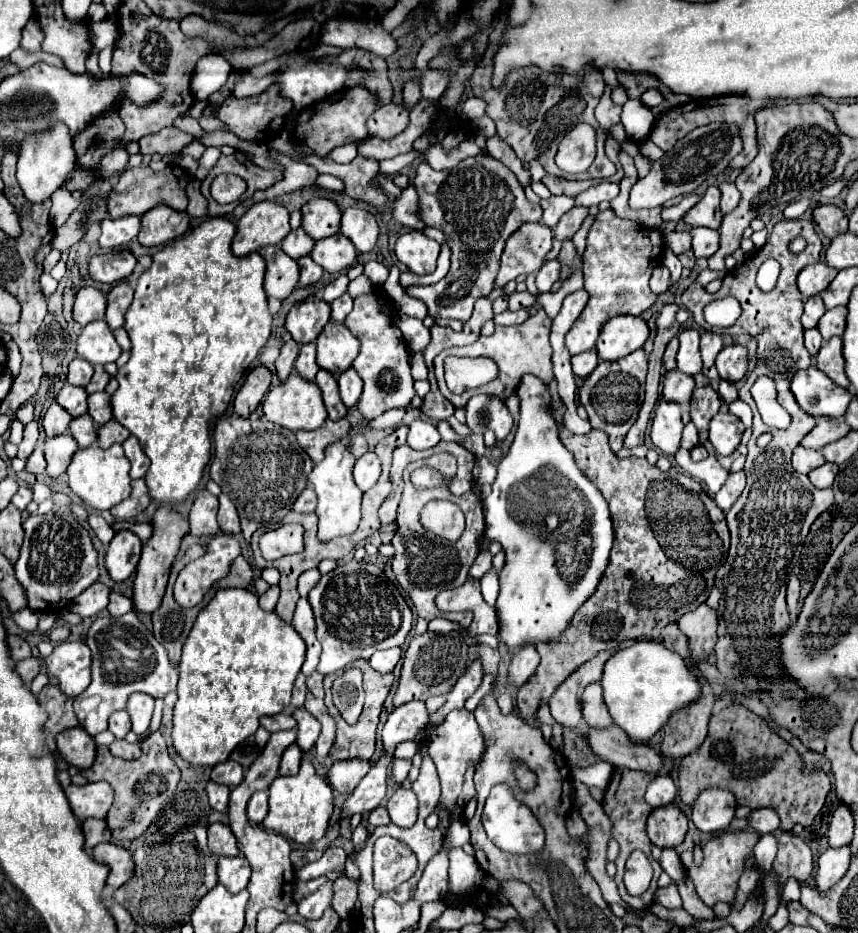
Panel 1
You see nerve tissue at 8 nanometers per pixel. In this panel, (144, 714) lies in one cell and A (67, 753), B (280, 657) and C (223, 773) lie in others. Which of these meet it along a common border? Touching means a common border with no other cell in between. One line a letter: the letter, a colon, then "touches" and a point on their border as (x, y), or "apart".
A: apart
B: apart
C: apart

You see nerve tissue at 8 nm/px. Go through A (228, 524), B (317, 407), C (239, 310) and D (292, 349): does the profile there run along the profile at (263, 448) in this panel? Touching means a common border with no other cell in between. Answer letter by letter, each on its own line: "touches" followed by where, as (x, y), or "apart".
A: touches (235, 507)
B: touches (278, 424)
C: touches (211, 437)
D: apart

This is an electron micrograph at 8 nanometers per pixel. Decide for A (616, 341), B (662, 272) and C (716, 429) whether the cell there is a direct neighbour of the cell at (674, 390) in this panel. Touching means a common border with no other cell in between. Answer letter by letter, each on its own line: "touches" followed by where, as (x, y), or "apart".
A: apart
B: apart
C: apart

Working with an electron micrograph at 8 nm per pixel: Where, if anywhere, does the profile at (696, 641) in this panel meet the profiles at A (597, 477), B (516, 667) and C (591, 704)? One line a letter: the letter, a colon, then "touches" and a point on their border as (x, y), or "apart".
A: touches (691, 610)
B: apart
C: apart

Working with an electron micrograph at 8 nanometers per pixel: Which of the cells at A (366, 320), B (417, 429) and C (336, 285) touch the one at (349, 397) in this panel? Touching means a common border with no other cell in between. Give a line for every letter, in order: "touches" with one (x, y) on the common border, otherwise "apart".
A: touches (362, 380)
B: apart
C: apart

